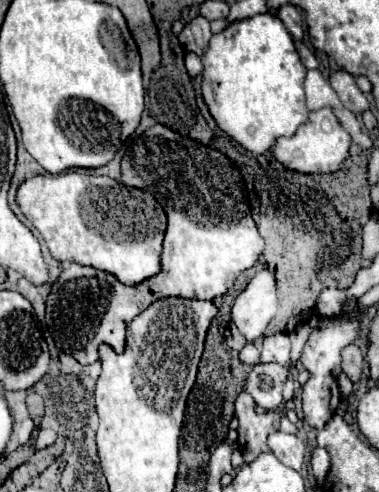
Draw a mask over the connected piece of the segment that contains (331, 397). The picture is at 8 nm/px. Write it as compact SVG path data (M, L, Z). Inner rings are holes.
M328 316L328 322L324 324L324 328L312 332L304 344L300 362L310 370L312 376L306 382L306 386L302 386L302 412L304 412L304 420L312 428L320 430L334 416L340 404L340 390L338 390L338 382L332 380L332 368L340 364L342 348L352 344L358 338L358 324L360 324L358 320L346 322L346 320L336 320L336 316Z

